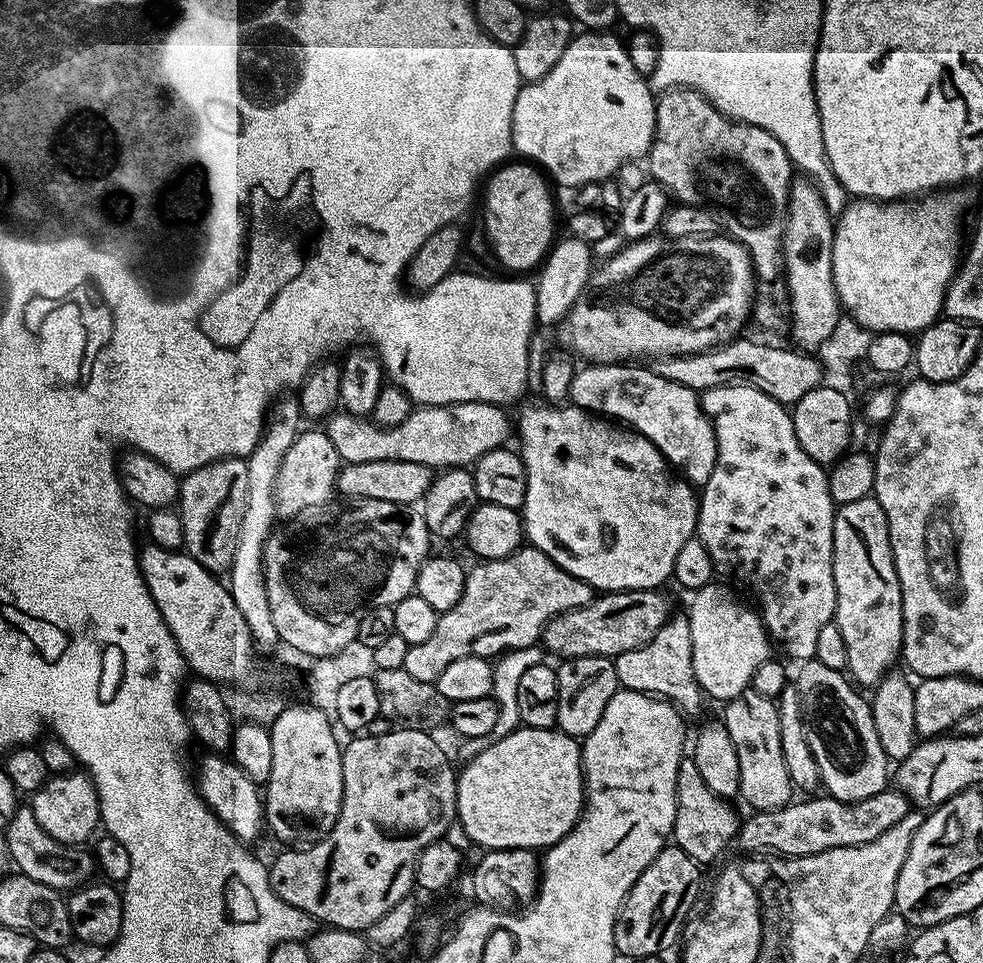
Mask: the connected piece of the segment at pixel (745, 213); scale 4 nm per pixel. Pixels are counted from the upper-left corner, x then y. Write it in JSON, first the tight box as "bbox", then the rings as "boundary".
{"bbox":[646,88,794,328],"boundary":[[[671,88],[669,92],[659,93],[656,102],[656,133],[652,139],[652,147],[646,157],[646,163],[648,163],[649,170],[652,171],[651,179],[655,183],[661,184],[673,201],[682,204],[707,206],[718,213],[719,227],[746,249],[748,255],[752,257],[755,279],[759,283],[760,280],[764,283],[761,288],[759,285],[754,296],[754,316],[756,312],[757,322],[764,328],[780,328],[783,324],[785,327],[789,323],[790,313],[788,310],[788,290],[781,276],[784,271],[784,231],[786,230],[786,218],[788,217],[788,195],[794,179],[794,165],[791,158],[786,154],[782,142],[778,142],[778,138],[774,138],[774,134],[770,134],[758,126],[741,124],[728,116],[724,116],[709,100],[702,94],[695,92],[693,88]]]}

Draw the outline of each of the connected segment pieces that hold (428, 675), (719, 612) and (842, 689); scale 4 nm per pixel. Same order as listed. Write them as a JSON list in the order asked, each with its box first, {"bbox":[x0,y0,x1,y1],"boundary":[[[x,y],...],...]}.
[{"bbox":[404,546,594,683],"boundary":[[[521,546],[501,560],[486,560],[477,563],[477,568],[469,567],[464,582],[462,598],[449,612],[436,617],[434,634],[426,642],[409,647],[404,669],[421,682],[436,683],[438,674],[450,666],[454,658],[463,656],[487,657],[488,652],[503,653],[505,650],[535,645],[544,635],[544,626],[558,614],[581,608],[594,599],[594,590],[585,580],[579,580],[562,570],[545,552],[531,546]]]},{"bbox":[686,582,772,702],"boundary":[[[713,582],[697,589],[686,615],[695,678],[707,697],[727,702],[747,691],[754,671],[762,662],[771,659],[772,640],[759,613],[753,607],[742,604],[734,593],[718,584]]]},{"bbox":[794,659,890,804],"boundary":[[[816,659],[805,660],[799,665],[800,668],[797,672],[794,672],[794,687],[798,698],[800,699],[800,708],[804,711],[807,723],[809,725],[816,724],[816,728],[821,732],[820,737],[815,737],[812,753],[814,758],[818,762],[820,767],[820,784],[822,785],[823,791],[827,795],[831,796],[833,800],[840,800],[843,804],[853,804],[854,802],[862,802],[862,798],[870,798],[870,794],[878,794],[890,784],[890,761],[888,756],[882,750],[882,742],[878,742],[878,730],[874,730],[874,718],[872,717],[872,706],[867,699],[864,700],[855,692],[857,689],[854,687],[853,681],[849,679],[847,675],[841,669],[831,668],[830,666],[822,666],[822,662],[818,662]]]}]

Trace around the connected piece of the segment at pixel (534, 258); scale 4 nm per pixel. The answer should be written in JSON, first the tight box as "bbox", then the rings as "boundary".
{"bbox":[484,163,556,274],"boundary":[[[512,163],[497,167],[487,177],[484,232],[492,243],[493,254],[512,271],[509,273],[528,274],[536,263],[535,268],[545,259],[554,244],[552,231],[556,228],[556,212],[552,209],[552,196],[548,193],[549,181],[531,163]]]}

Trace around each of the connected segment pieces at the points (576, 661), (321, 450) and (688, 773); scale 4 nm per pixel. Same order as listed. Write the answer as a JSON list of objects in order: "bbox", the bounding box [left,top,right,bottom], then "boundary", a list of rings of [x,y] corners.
[{"bbox":[556,656,620,738],"boundary":[[[573,656],[556,668],[558,702],[556,703],[556,728],[567,736],[583,738],[598,726],[608,699],[620,688],[611,656]]]},{"bbox":[276,431,342,516],"boundary":[[[301,431],[296,440],[286,450],[286,458],[280,467],[276,483],[276,506],[281,513],[292,516],[295,512],[304,512],[307,508],[320,508],[336,488],[336,477],[340,474],[342,461],[334,442],[330,442],[327,431]]]},{"bbox":[671,759,738,866],"boundary":[[[681,759],[676,779],[676,817],[671,835],[675,847],[701,866],[718,859],[724,847],[738,836],[738,816],[736,820],[736,812],[728,804],[731,803],[725,797],[714,794],[714,790],[702,782],[702,774],[698,774],[698,766],[692,759]]]}]

